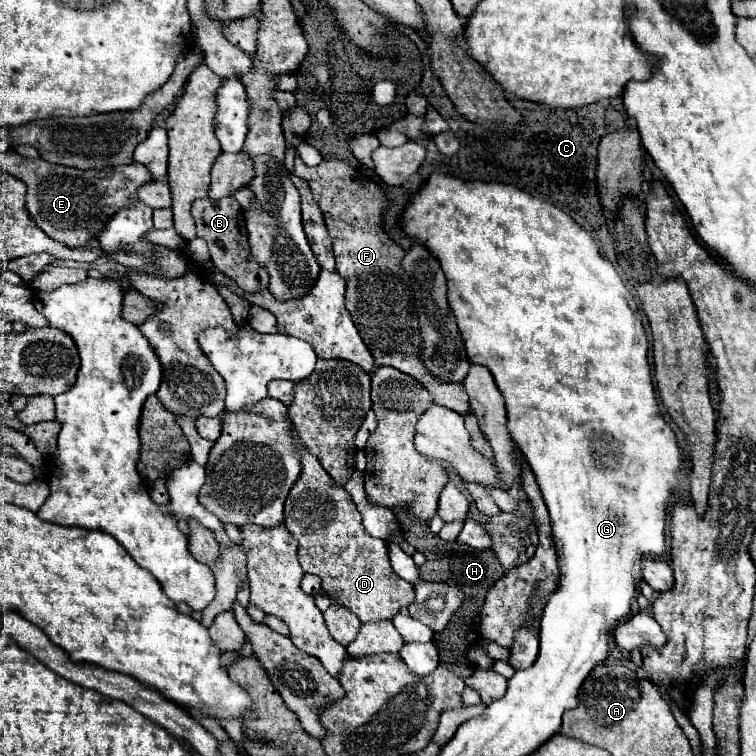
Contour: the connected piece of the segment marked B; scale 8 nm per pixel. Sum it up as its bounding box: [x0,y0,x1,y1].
[193,197,269,293]

